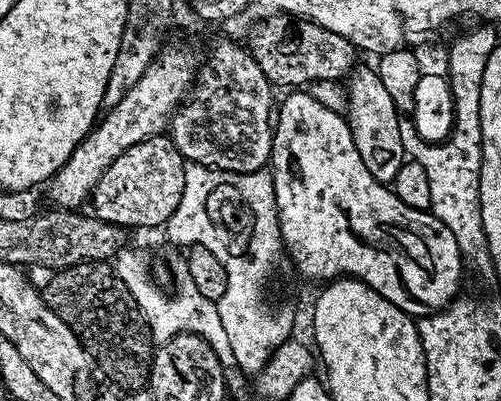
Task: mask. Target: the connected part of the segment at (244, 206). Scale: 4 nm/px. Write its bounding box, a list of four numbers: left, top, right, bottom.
[165,162,281,267]

